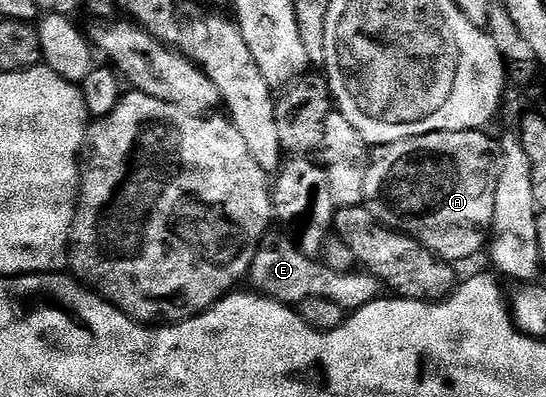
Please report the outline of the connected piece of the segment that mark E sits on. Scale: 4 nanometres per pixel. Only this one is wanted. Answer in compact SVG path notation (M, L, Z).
M284 236L278 237L276 244L268 242L261 247L248 271L247 279L252 280L251 287L259 295L271 296L280 304L298 306L309 298L326 298L326 302L338 302L338 306L342 306L348 314L382 296L382 285L378 277L363 270L330 270L330 266L319 259L306 255L295 239L287 240Z

